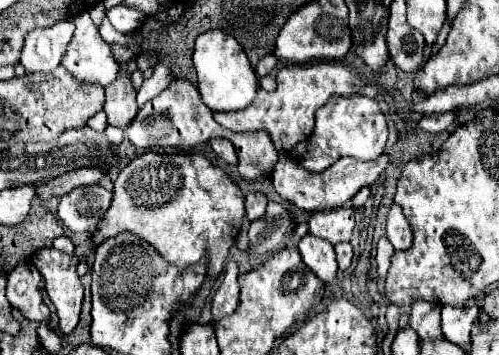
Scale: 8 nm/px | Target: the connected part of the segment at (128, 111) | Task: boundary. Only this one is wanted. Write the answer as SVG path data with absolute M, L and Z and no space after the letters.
M121 64L117 82L105 88L105 96L107 96L105 114L109 124L121 130L127 130L133 118L137 116L137 104L135 104L135 90L131 86L129 74L123 70L123 64Z

